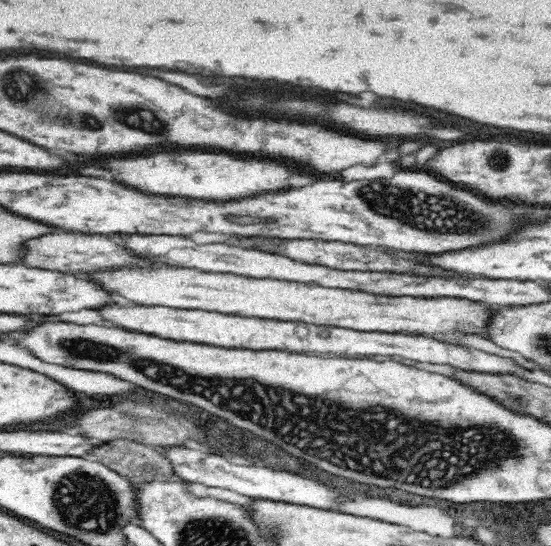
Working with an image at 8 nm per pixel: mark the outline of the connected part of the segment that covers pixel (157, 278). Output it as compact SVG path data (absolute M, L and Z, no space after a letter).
M167 265L105 267L90 271L68 271L68 274L90 282L115 301L141 306L167 306L183 310L204 310L276 321L301 321L309 324L333 324L335 327L361 331L405 333L419 336L451 336L459 340L491 340L491 328L498 306L461 296L394 297L317 284L281 281L271 278L247 278L233 274L215 274L199 269Z

